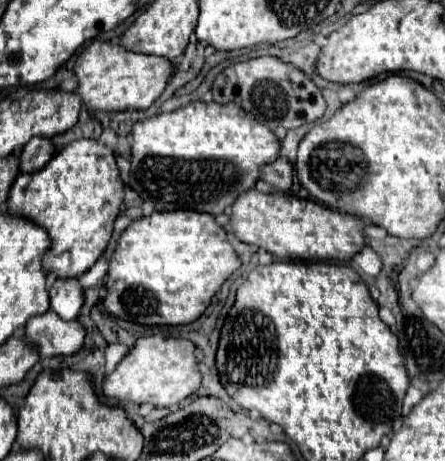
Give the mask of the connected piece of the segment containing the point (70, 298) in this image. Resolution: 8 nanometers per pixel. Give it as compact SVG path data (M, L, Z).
M54 279L50 285L50 309L64 321L74 321L84 303L78 279Z

